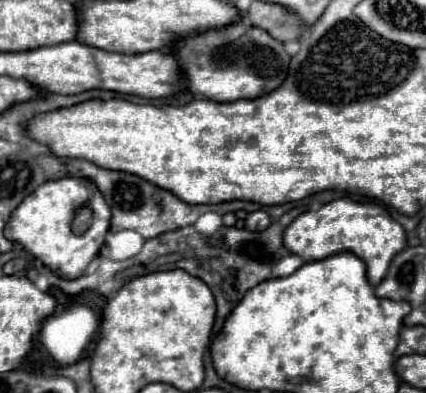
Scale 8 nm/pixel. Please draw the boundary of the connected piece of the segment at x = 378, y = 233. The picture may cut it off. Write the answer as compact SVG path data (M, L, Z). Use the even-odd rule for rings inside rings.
M340 198L324 204L316 212L304 212L294 218L292 224L284 230L284 246L306 262L322 260L340 252L352 252L366 262L368 282L378 286L378 282L386 276L390 260L406 246L406 234L386 208L374 202L362 204L356 200Z

